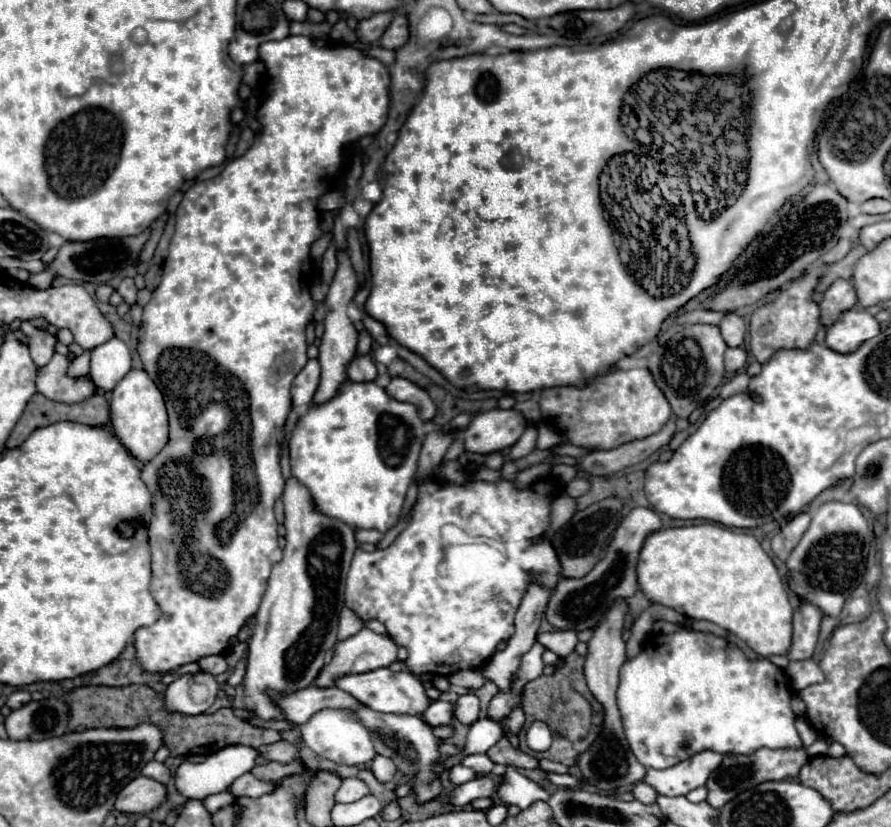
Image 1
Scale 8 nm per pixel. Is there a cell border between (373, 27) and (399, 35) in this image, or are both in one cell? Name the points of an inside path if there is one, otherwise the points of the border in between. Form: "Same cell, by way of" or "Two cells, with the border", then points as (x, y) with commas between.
Two cells, with the border (378, 44), (381, 35), (384, 34), (386, 28), (389, 26), (389, 23), (393, 20), (393, 17), (395, 15)

